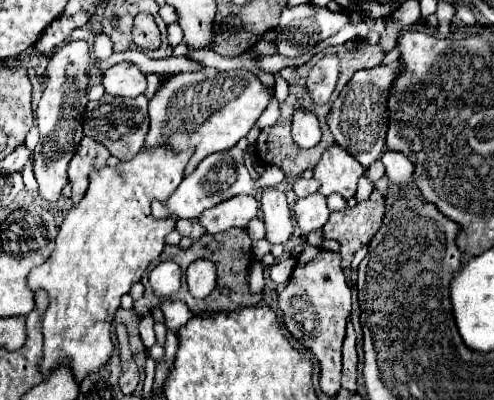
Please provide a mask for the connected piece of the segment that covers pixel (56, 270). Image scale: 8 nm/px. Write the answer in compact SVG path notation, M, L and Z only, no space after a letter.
M141 150L135 158L129 162L121 162L117 168L101 168L93 170L89 176L89 190L83 196L83 200L73 206L55 238L55 250L51 258L35 268L29 278L27 286L33 294L39 290L45 290L49 296L49 306L41 318L41 332L43 332L43 358L39 362L39 370L43 374L43 380L49 380L53 370L67 362L71 368L71 374L77 384L81 384L89 374L99 372L113 356L113 340L111 340L111 322L121 306L119 300L123 294L131 290L133 284L141 280L141 274L153 262L165 246L165 236L175 228L173 218L167 218L165 222L155 222L151 216L151 202L153 200L165 200L173 194L173 190L183 180L183 168L189 162L189 150L187 152L167 152L167 150Z

